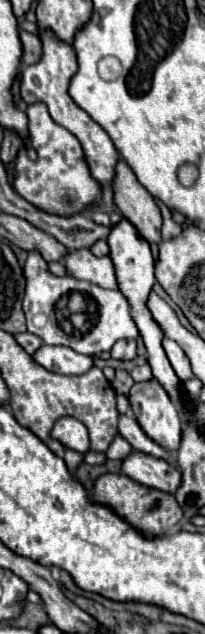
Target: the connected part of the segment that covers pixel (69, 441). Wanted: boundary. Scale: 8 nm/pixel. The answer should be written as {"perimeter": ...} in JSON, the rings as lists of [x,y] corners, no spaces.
{"perimeter":[[[59,418],[51,428],[51,438],[59,440],[63,446],[85,454],[89,450],[87,428],[77,418]]]}

